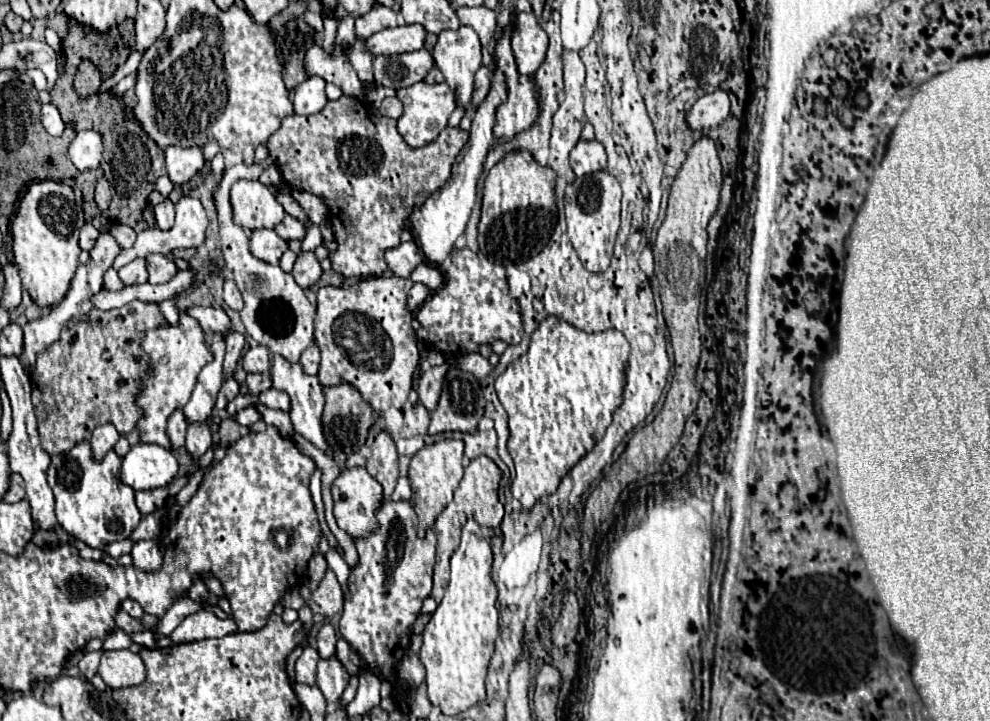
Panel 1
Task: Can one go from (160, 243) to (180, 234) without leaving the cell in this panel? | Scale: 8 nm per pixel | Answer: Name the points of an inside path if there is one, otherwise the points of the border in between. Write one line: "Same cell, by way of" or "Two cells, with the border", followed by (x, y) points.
Same cell, by way of (169, 237)

